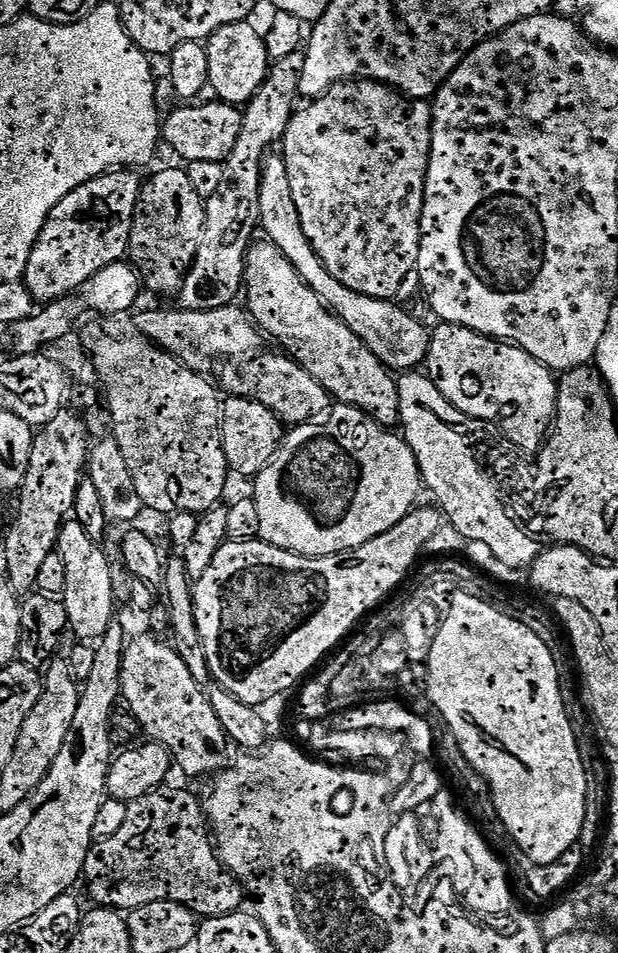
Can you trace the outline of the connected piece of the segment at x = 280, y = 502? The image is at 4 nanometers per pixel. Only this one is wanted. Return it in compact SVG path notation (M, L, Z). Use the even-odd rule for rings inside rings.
M333 403L330 412L331 415L340 416L340 424L333 426L333 436L325 444L298 449L296 465L285 476L280 476L280 472L287 470L288 460L280 454L254 477L259 539L265 544L296 552L300 556L333 556L339 552L350 552L386 534L386 530L402 522L417 507L416 499L422 493L420 467L416 465L414 454L403 436L377 420L371 420L364 413L353 410L349 404Z

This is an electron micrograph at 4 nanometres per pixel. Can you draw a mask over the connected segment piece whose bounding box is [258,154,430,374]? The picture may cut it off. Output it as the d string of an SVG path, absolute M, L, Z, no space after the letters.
M268 154L263 159L260 174L260 189L258 190L259 231L264 231L267 243L274 245L290 262L300 275L302 282L314 290L324 307L340 319L343 324L350 326L354 334L367 348L396 374L411 373L419 369L428 359L429 329L424 329L420 320L415 320L404 308L396 305L395 299L379 300L366 294L358 294L350 290L350 286L342 286L334 274L326 270L322 258L302 234L302 224L294 206L293 195L290 194L289 178L286 174L286 162L283 155Z

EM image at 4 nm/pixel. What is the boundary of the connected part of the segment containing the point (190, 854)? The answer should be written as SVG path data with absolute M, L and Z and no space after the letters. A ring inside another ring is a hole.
M161 786L128 804L132 816L126 814L128 824L122 823L124 832L119 832L120 836L114 834L116 840L106 837L92 844L89 850L92 860L86 858L82 873L84 880L92 876L92 885L86 888L87 895L96 892L91 898L96 904L108 900L105 908L115 910L136 909L158 902L156 896L172 896L170 902L181 903L200 918L241 911L243 904L240 903L246 900L246 893L240 881L219 858L201 797L191 796L180 788L168 787Z

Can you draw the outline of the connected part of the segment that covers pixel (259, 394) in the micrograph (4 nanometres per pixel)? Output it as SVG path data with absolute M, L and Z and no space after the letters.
M276 351L277 353L263 352L225 363L221 367L225 368L220 372L219 387L223 391L225 388L228 396L241 396L262 402L262 406L266 406L266 410L273 412L285 426L304 424L307 420L312 420L315 416L329 411L328 392L301 364L296 363L291 356L281 354L279 351Z

